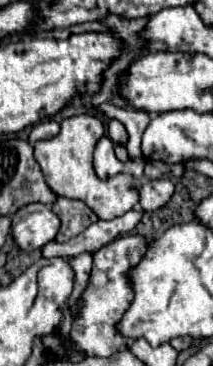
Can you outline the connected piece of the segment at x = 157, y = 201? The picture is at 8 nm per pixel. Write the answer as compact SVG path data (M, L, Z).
M167 177L155 179L155 181L145 183L145 185L139 189L139 193L141 193L141 199L139 199L141 207L143 207L145 211L155 211L155 209L163 207L165 203L169 203L169 199L171 199L171 195L173 195L173 183L171 183L171 179L167 179Z

